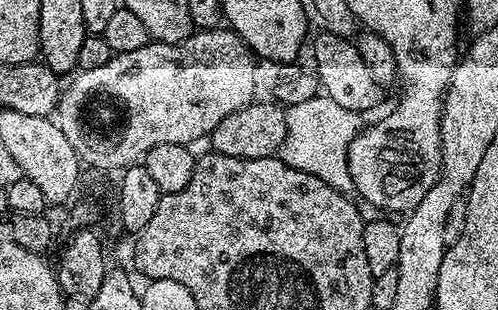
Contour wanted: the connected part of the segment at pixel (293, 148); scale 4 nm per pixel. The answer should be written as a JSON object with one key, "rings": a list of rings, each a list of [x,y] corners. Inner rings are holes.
{"rings":[[[320,96],[313,100],[305,100],[305,104],[293,104],[286,107],[285,140],[279,149],[278,158],[289,168],[297,168],[301,172],[309,172],[309,176],[317,176],[317,180],[325,180],[333,192],[341,192],[350,202],[358,203],[361,192],[353,184],[353,176],[349,172],[349,144],[361,133],[359,126],[360,111],[341,108],[337,100]]]}

